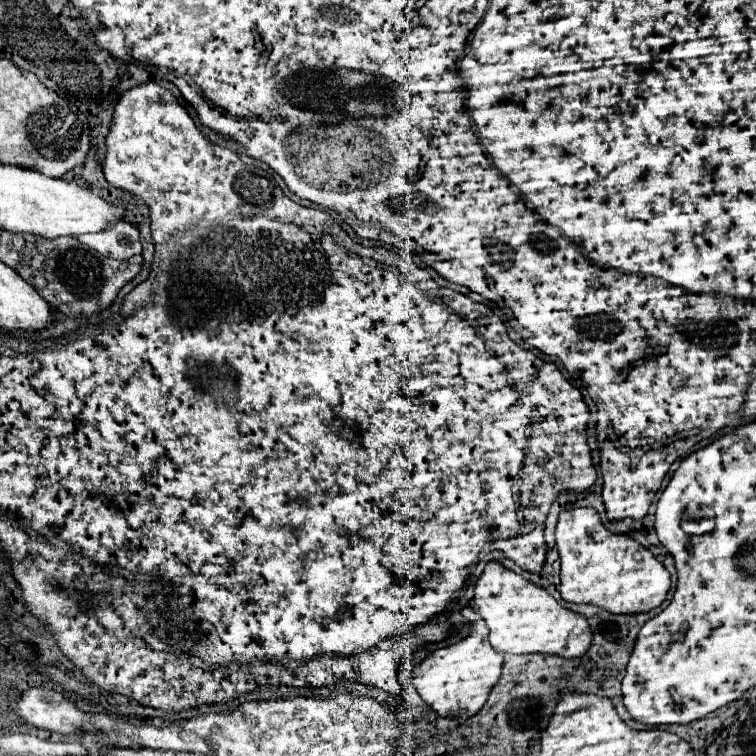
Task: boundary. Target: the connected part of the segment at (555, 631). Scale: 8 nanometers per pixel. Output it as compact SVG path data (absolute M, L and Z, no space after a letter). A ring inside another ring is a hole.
M490 561L478 579L474 605L490 629L492 647L500 653L542 653L578 659L584 657L592 643L590 625L582 615L562 607L550 593L546 593L546 589L532 585L510 569L504 569L498 561Z

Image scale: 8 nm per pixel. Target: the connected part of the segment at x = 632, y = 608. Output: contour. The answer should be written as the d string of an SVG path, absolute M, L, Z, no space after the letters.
M590 507L560 513L556 545L562 561L560 595L568 603L596 605L614 615L636 615L660 607L668 595L670 575L664 565L636 539L612 535Z

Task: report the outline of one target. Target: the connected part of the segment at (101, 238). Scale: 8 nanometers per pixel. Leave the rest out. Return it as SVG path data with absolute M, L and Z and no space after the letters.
M126 221L116 223L116 227L108 229L106 233L90 233L90 235L80 235L76 239L80 243L92 247L94 251L98 251L106 257L114 257L118 261L126 261L126 259L142 253L138 229Z

